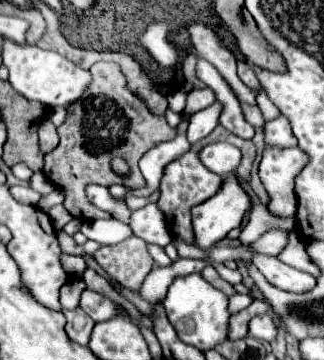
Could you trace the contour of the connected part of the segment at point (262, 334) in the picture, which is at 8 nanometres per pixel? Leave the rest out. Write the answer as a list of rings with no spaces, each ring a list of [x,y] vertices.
[[[256,315],[248,323],[248,335],[260,341],[272,341],[276,337],[276,325],[268,315]]]

